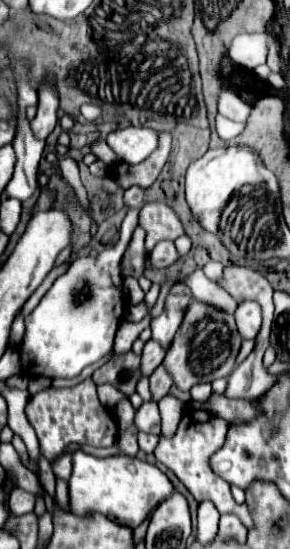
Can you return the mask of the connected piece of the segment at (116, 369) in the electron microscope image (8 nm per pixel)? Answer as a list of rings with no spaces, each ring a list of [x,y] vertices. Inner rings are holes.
[[[132,351],[124,355],[112,355],[102,367],[98,367],[92,373],[92,381],[96,385],[110,383],[116,389],[120,389],[126,397],[136,393],[136,385],[140,379],[142,379],[140,357]]]

